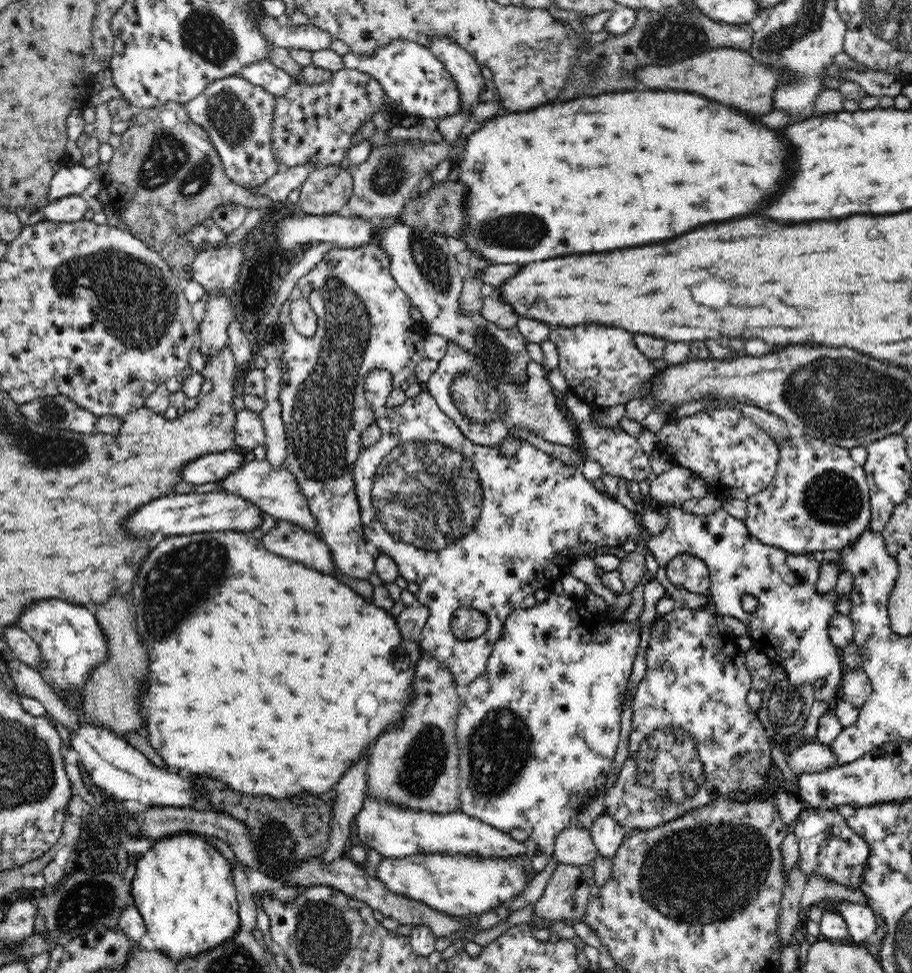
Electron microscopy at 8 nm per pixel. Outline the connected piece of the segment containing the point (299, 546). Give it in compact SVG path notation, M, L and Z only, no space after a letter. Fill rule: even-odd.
M276 519L276 526L264 532L264 535L264 546L274 554L280 554L321 573L336 576L333 554L321 534L308 532L293 522Z

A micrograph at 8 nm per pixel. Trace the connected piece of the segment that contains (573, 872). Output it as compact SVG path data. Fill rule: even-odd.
M558 862L533 910L547 922L569 919L580 922L591 897L590 886L582 876L580 868Z

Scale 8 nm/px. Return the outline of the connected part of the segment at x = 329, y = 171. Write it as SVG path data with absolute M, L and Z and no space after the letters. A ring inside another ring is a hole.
M321 166L301 184L297 205L305 214L336 214L354 192L352 171L342 167Z

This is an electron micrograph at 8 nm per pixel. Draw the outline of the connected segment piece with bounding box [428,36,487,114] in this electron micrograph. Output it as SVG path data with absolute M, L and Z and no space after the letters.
M436 36L432 38L430 46L428 46L432 51L433 56L443 64L443 67L452 75L453 81L457 86L460 93L460 110L459 112L463 114L470 114L474 110L474 106L478 106L480 101L480 94L486 90L486 82L482 72L480 71L481 65L468 54L466 50L458 46L453 40L450 40L447 36Z

